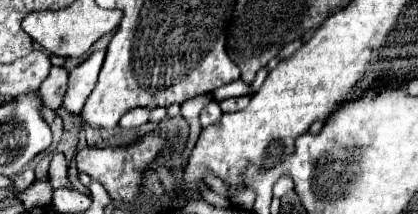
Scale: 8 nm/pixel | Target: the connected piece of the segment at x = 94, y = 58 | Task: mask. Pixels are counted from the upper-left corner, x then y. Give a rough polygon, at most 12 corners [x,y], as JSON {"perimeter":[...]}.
{"perimeter":[[104,49],[70,71],[62,107],[78,115],[92,93]]}

